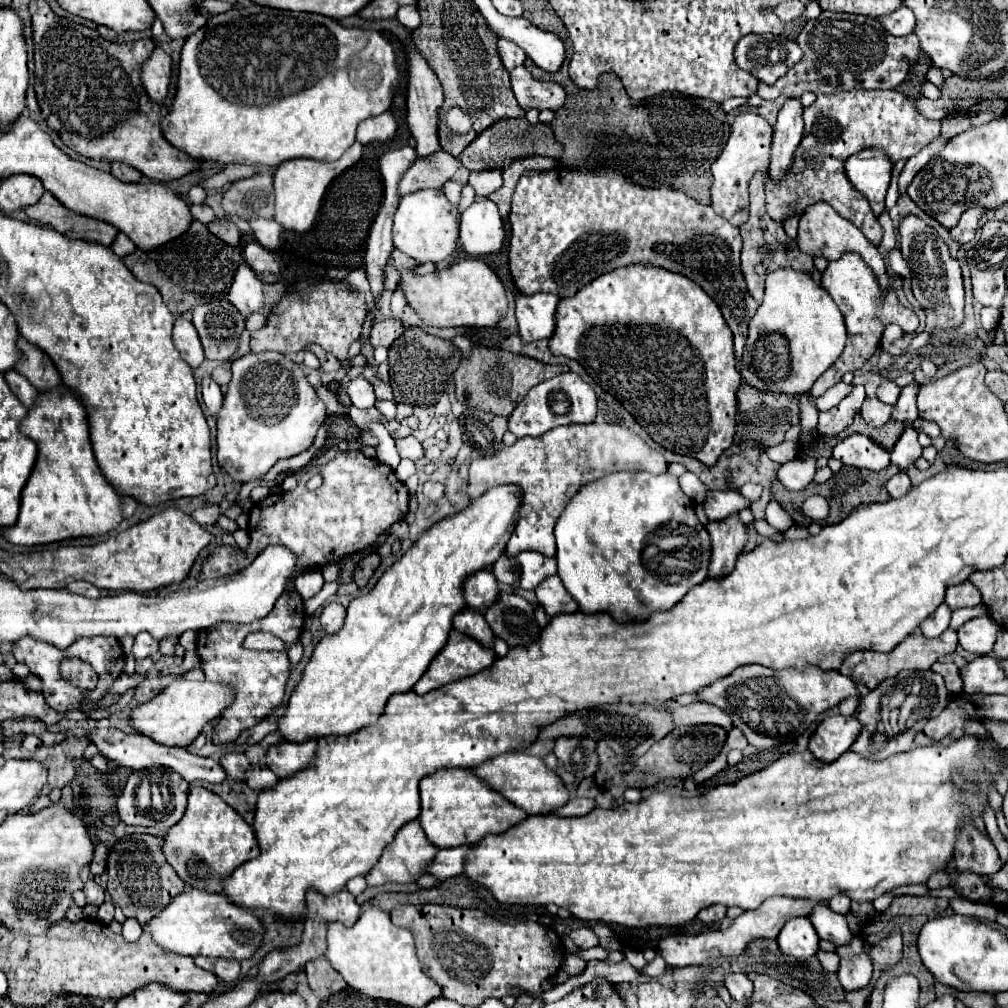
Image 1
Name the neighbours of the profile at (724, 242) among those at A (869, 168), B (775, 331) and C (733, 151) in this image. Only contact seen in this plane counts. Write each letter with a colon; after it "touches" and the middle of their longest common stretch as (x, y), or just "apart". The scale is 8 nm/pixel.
A: apart
B: touches (747, 333)
C: touches (723, 217)

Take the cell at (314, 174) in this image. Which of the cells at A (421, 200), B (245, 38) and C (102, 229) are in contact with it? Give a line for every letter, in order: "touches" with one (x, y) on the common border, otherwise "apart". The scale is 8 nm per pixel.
A: apart
B: touches (315, 158)
C: apart

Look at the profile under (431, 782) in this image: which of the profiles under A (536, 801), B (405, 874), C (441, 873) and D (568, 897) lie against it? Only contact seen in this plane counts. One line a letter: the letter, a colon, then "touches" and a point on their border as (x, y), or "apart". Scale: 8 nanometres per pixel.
A: touches (498, 792)
B: touches (426, 835)
C: touches (455, 847)
D: touches (500, 832)

